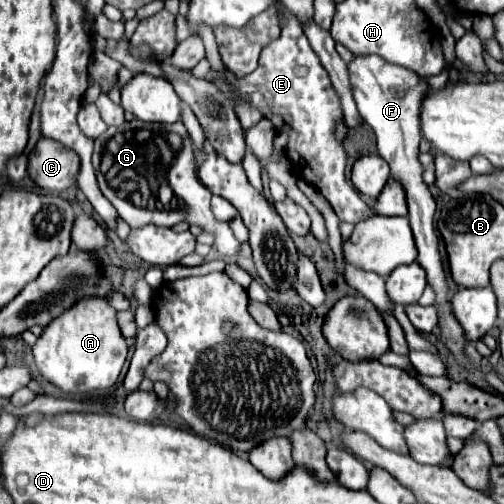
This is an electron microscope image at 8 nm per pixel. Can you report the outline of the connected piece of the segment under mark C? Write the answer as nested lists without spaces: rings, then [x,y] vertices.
[[[41,137],[29,153],[27,173],[41,189],[61,193],[77,181],[79,155],[53,139]]]

